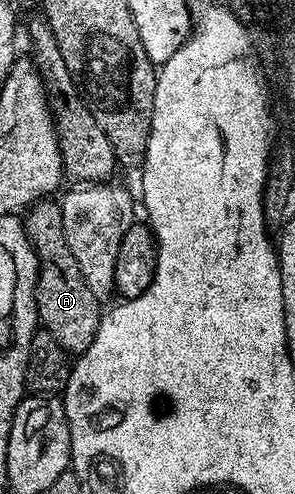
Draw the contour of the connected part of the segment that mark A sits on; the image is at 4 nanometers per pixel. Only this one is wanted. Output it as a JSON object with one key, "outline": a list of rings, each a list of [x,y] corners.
{"outline":[[[39,201],[30,208],[31,220],[26,220],[27,238],[35,248],[39,262],[39,282],[34,304],[39,310],[39,323],[69,353],[81,353],[89,349],[93,337],[99,328],[101,318],[100,300],[85,285],[85,277],[81,277],[81,269],[77,269],[77,261],[73,261],[73,253],[69,253],[69,245],[63,232],[63,208],[58,202]]]}

